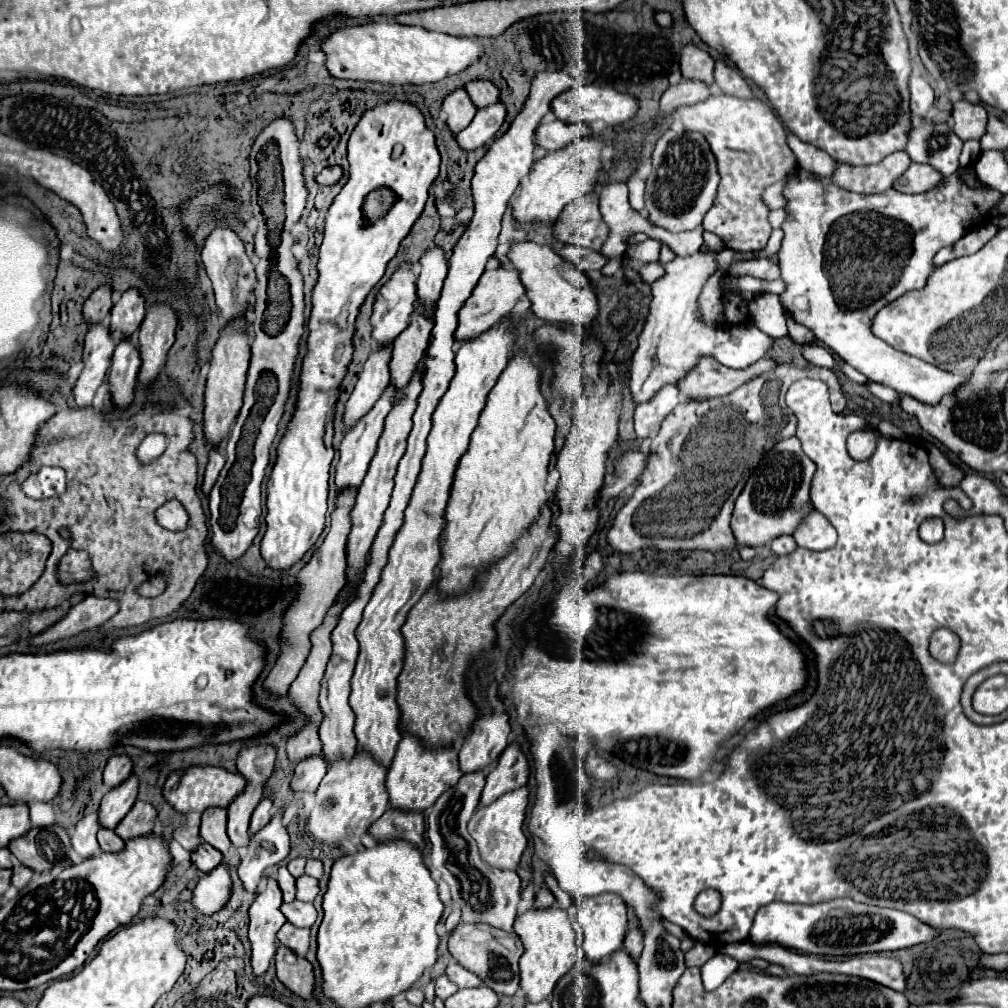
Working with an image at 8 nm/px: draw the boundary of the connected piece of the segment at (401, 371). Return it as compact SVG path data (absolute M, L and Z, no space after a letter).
M416 304L410 316L408 328L394 340L394 350L390 360L390 382L398 388L398 394L394 400L398 400L400 390L408 384L418 362L422 360L428 348L432 326L434 326L434 320L422 320L422 316L418 316L418 304Z

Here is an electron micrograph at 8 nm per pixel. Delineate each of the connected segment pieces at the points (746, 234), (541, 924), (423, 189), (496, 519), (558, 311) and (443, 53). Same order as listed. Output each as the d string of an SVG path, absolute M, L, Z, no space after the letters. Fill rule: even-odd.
M710 96L694 106L678 108L676 114L686 130L706 136L718 162L720 186L712 208L704 216L704 230L720 236L724 248L738 252L762 250L772 234L768 222L770 208L764 204L762 192L798 170L798 160L786 142L784 124L764 102L738 100L732 96Z
M560 908L546 910L528 910L520 914L514 922L514 930L524 944L524 954L520 958L520 988L528 1002L542 1002L554 992L554 984L576 964L576 944L574 928L568 914Z
M388 102L380 104L374 110L368 110L358 126L354 128L348 140L348 162L350 162L350 176L344 188L334 198L326 224L324 224L324 242L320 246L320 260L318 260L318 280L312 290L312 312L308 320L308 338L306 346L308 352L302 360L300 372L300 386L298 396L292 412L292 420L276 448L278 456L272 466L270 480L266 484L266 534L262 538L262 556L268 566L272 568L290 568L296 564L318 540L324 530L324 516L326 516L326 498L328 498L328 478L330 478L330 464L334 458L332 438L334 438L334 412L336 400L340 396L340 384L348 372L348 364L352 362L354 354L354 332L356 332L356 318L360 314L360 306L370 294L370 290L380 282L384 276L386 264L398 252L400 242L408 236L410 228L414 226L416 218L422 214L424 204L428 200L428 188L438 176L440 154L434 142L434 134L426 128L420 110L406 102ZM388 186L396 192L396 204L392 210L382 216L376 224L364 226L362 220L362 202L364 196L378 188Z
M520 354L520 356L514 356L514 358L508 362L506 370L502 372L500 380L496 382L496 386L492 388L492 392L490 392L490 396L488 396L486 408L482 410L480 422L478 422L478 426L476 426L476 430L474 430L474 434L472 434L470 448L468 448L468 452L462 456L462 460L460 460L460 464L458 464L458 470L456 470L456 476L454 476L454 484L452 484L450 502L448 502L448 508L446 508L446 528L444 528L444 534L442 534L442 558L440 558L440 564L438 564L438 574L442 576L442 580L438 580L438 586L440 586L442 592L464 592L466 588L470 588L470 584L472 584L476 572L486 570L488 564L492 564L498 556L506 554L506 552L512 548L514 540L534 522L534 518L536 518L538 512L540 512L542 502L544 502L546 496L548 496L546 490L544 490L544 486L546 486L546 476L548 476L550 454L552 454L552 450L554 450L554 428L556 428L556 424L554 424L552 416L550 416L548 410L546 410L546 400L544 400L544 396L540 394L538 382L540 382L540 372L538 372L538 368L530 362L528 356Z
M532 240L514 242L506 252L508 262L522 274L522 284L526 286L526 296L532 302L532 312L548 322L566 322L574 326L592 324L598 312L596 294L584 272L574 268L568 260L562 260L548 244L536 244Z
M368 22L360 26L344 26L322 42L326 66L334 78L362 80L380 84L434 84L456 76L476 64L484 56L484 46L474 38L448 36L428 32L418 26L402 26L388 22Z

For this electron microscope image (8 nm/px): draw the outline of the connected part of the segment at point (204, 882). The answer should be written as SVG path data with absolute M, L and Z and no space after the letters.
M218 866L206 876L202 876L192 890L192 906L198 914L218 912L230 898L230 874L226 866Z

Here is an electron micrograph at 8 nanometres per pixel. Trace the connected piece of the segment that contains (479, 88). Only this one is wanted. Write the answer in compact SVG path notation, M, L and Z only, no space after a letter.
M470 82L466 84L466 92L476 108L486 108L490 104L498 104L498 88L492 82Z

